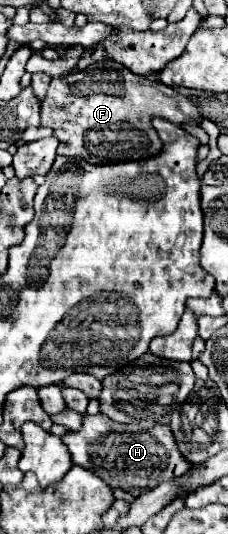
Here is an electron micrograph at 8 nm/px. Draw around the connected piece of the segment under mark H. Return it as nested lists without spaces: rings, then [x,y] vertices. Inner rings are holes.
[[[103,414],[83,416],[83,428],[75,432],[65,432],[61,436],[71,452],[71,462],[75,466],[95,472],[107,486],[119,488],[131,496],[139,496],[161,482],[183,476],[191,464],[179,454],[175,438],[169,426],[155,426],[151,430],[139,430],[139,426],[119,424]]]

